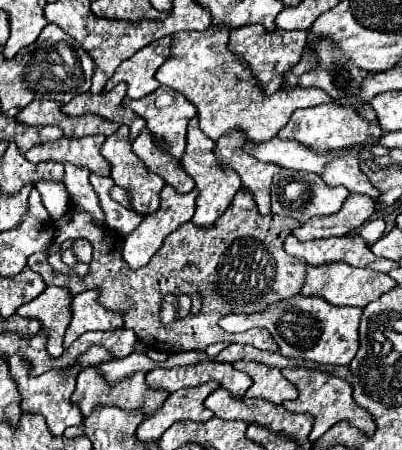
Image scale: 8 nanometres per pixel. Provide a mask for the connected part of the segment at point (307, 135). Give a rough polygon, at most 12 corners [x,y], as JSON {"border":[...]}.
{"border":[[336,104],[296,110],[278,138],[318,152],[380,138],[378,122]]}

